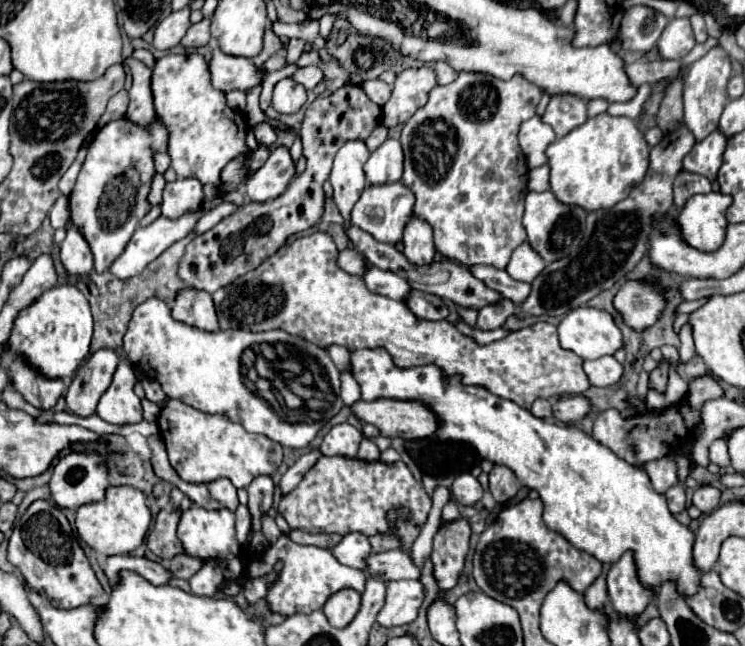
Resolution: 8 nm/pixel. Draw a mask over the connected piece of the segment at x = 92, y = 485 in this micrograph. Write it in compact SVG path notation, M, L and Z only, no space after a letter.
M69 453L59 459L59 463L53 469L51 481L51 497L61 509L77 511L85 503L101 501L105 497L105 489L109 487L107 481L107 467L103 463L103 457L97 453Z

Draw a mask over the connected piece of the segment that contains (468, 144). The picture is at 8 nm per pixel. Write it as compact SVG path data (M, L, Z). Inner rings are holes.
M459 73L453 83L431 89L427 105L417 109L415 115L403 125L403 183L417 199L415 217L427 221L433 227L435 247L447 259L455 259L465 267L491 265L505 269L513 249L525 241L521 217L528 192L529 167L517 143L517 133L519 125L535 115L539 99L541 89L521 75L515 75L509 81L501 81L483 73Z

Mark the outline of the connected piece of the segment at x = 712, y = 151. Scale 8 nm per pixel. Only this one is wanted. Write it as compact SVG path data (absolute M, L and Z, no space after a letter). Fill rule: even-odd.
M713 131L707 139L697 143L693 151L685 157L685 169L691 173L705 175L709 181L717 179L717 171L723 163L725 151L725 135L721 131Z

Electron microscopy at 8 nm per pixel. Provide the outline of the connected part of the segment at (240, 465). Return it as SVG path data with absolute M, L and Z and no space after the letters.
M169 399L157 425L173 469L187 483L209 483L227 477L239 489L247 487L259 475L273 475L283 459L281 445L269 437L247 433L239 423L229 421L225 415L203 413L179 399Z

